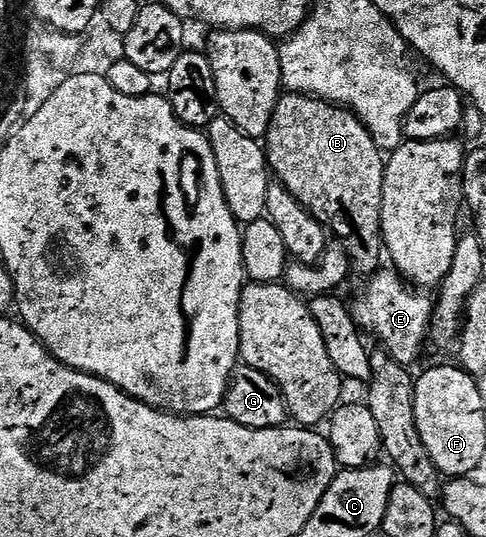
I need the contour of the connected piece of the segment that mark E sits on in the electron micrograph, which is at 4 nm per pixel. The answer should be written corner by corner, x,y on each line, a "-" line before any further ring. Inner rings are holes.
393,268
379,269
378,273
373,275
367,282
370,283
367,284
366,291
355,302
352,302
355,321
367,335
369,333
375,334
382,341
379,342
381,349
387,350
401,366
413,367
413,362
421,356
422,345
425,344
426,338
428,342
428,335
432,330
435,299
431,295
430,298
426,295
429,293
408,284
406,279

